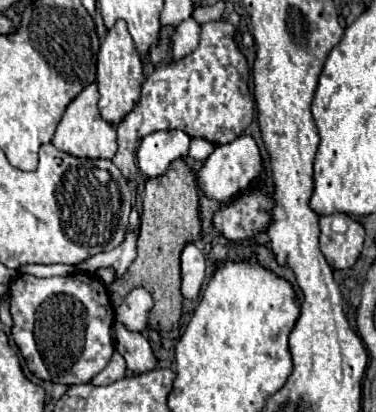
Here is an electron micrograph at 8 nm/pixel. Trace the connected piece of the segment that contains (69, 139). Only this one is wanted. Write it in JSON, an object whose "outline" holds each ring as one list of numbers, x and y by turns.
{"outline":[[89,84,65,110,55,136,53,136,53,146,59,148,61,152,67,152,71,156,77,158,113,158,115,150,117,150,117,132,115,126,109,122,103,122,103,118,99,116,97,110,97,102,99,102,99,92,97,92,97,84]]}

